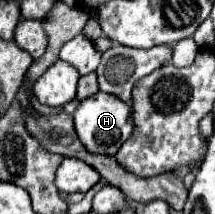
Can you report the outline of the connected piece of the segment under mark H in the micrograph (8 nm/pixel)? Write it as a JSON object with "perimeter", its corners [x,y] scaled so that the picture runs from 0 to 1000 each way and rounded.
{"perimeter":[[[447,430],[437,449],[419,449],[363,486],[363,505],[344,523],[344,598],[353,598],[372,664],[391,673],[391,692],[409,710],[521,729],[512,701],[549,701],[614,626],[623,570],[614,570],[605,533],[614,533],[605,495],[577,486],[558,458],[540,458],[530,439]]]}

